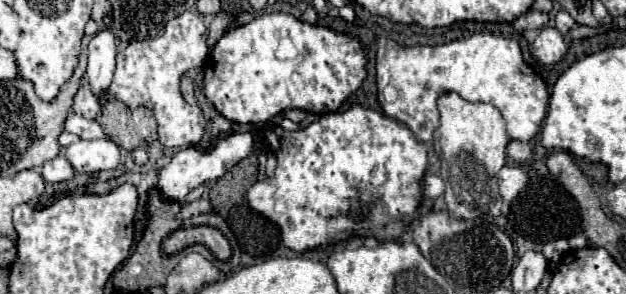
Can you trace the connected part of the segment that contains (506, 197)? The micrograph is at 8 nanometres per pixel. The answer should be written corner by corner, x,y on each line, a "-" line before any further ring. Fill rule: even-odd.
503,166
501,172
497,174
497,180
499,180
499,192
503,202
511,202
527,184
527,174
521,168

